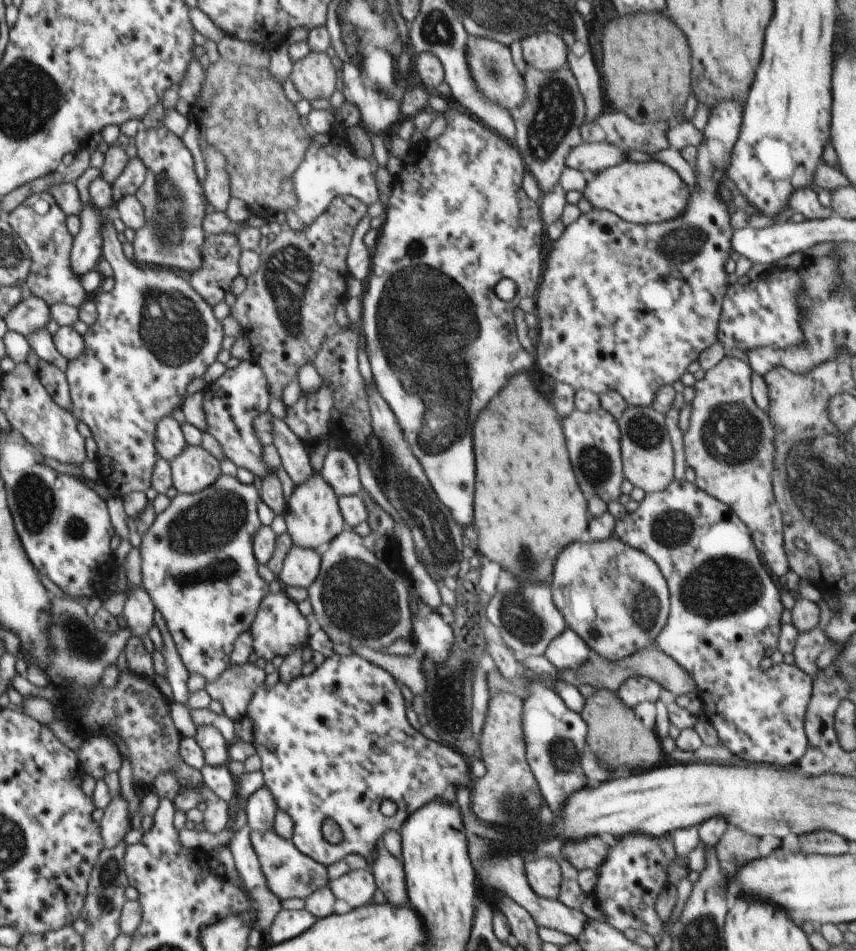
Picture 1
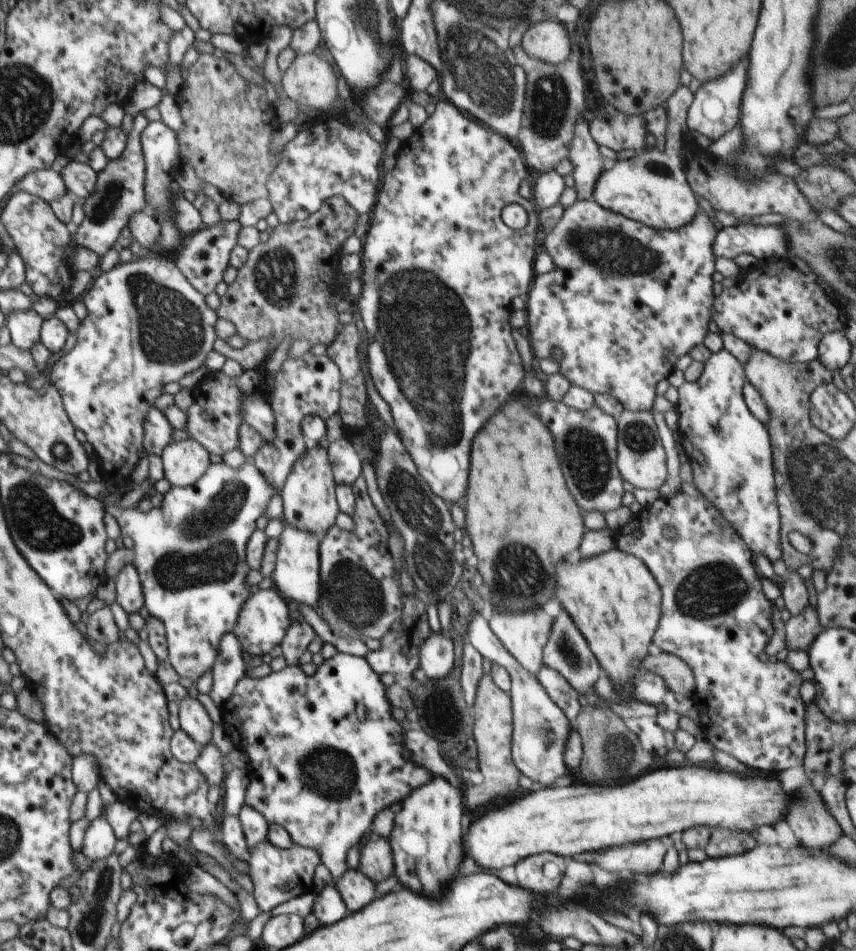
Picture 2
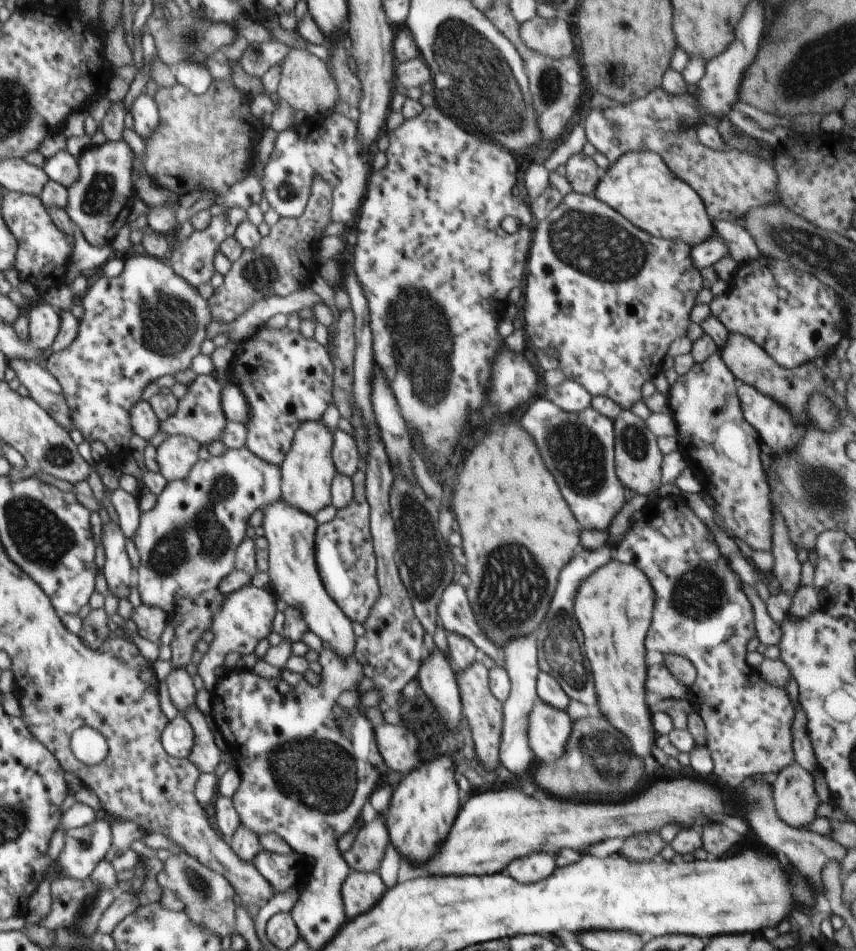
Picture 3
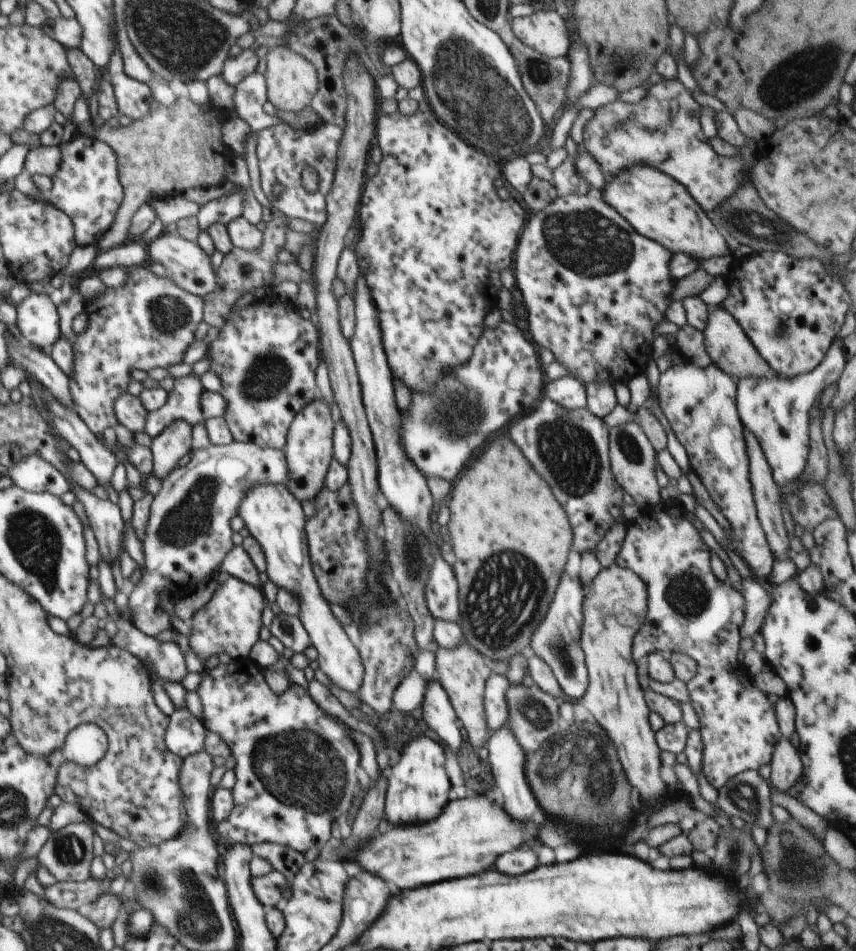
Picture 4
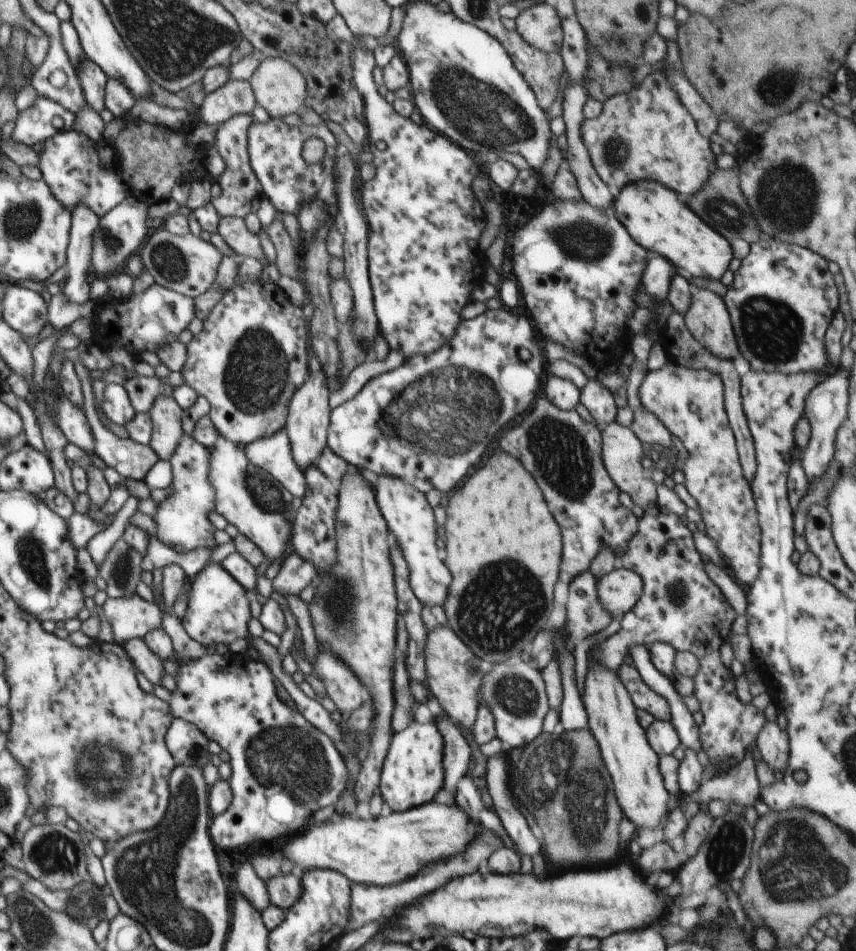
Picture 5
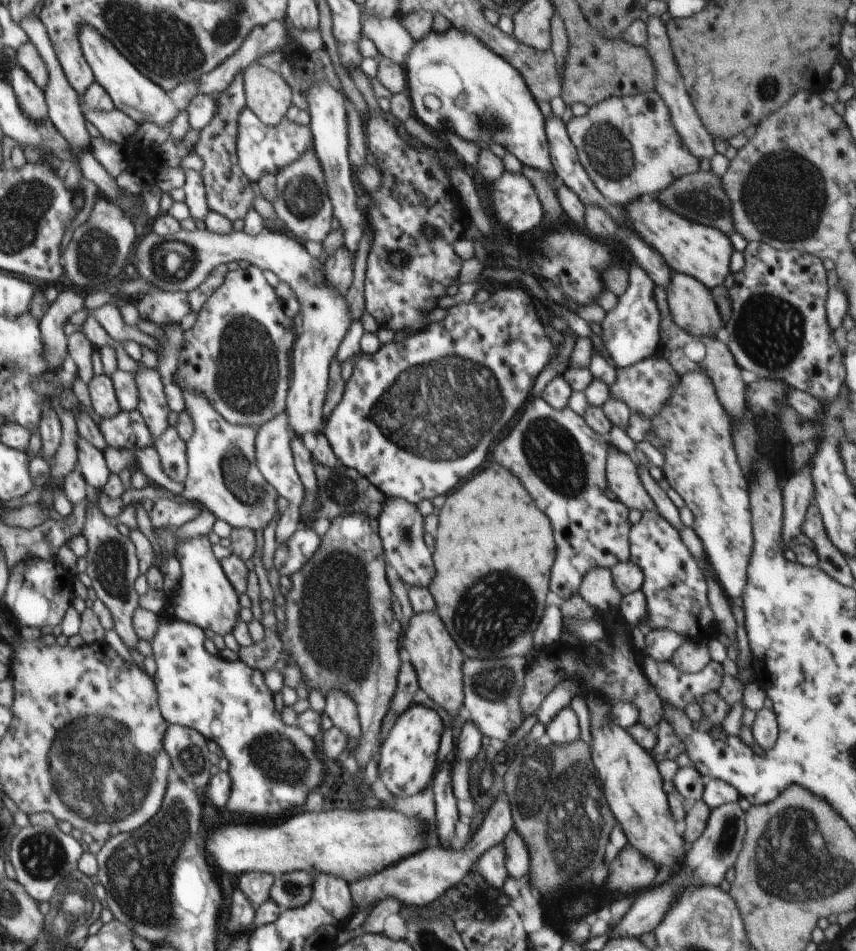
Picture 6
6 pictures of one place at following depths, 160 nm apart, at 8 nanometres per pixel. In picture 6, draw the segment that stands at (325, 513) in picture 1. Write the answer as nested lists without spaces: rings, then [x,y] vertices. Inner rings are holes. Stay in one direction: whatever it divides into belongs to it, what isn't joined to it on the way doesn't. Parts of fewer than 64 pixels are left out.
[[[182,229],[169,236],[160,236],[157,232],[147,230],[142,240],[136,244],[131,261],[134,263],[139,276],[165,291],[184,291],[189,293],[198,288],[218,265],[226,265],[228,262],[240,262],[248,260],[250,264],[262,270],[272,270],[279,280],[290,284],[294,296],[299,302],[299,310],[302,311],[302,334],[297,336],[293,349],[291,350],[291,381],[287,392],[285,413],[288,417],[289,427],[294,436],[302,439],[306,432],[322,434],[321,429],[325,422],[323,406],[326,400],[326,393],[329,385],[330,360],[336,355],[338,346],[342,342],[351,324],[350,311],[345,298],[329,287],[325,277],[324,262],[312,257],[303,242],[295,238],[286,236],[283,232],[263,230],[259,235],[252,236],[244,231],[234,231],[229,235],[219,235],[218,233],[206,230],[187,231]]]

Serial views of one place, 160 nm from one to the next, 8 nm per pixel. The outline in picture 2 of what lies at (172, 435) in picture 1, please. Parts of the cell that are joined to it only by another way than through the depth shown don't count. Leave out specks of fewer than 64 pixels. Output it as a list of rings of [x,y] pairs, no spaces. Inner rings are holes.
[[[156,407],[150,409],[144,423],[143,445],[148,455],[161,456],[164,449],[173,441],[173,426],[166,415]]]

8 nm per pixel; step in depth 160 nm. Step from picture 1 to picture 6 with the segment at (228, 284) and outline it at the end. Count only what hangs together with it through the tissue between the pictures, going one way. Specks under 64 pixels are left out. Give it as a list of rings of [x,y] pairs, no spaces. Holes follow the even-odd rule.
[[[238,75],[226,91],[214,95],[217,96],[218,112],[213,121],[200,131],[200,140],[194,153],[204,160],[204,169],[200,174],[206,187],[208,206],[234,222],[246,216],[255,199],[251,180],[242,172],[237,155],[238,119],[240,113],[247,108],[242,76]]]

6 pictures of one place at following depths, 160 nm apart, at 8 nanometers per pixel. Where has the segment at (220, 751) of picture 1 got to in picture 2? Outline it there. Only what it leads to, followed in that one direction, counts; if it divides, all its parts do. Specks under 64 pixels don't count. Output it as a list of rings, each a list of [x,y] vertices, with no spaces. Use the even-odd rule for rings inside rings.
[[[187,696],[179,702],[179,721],[181,729],[197,742],[200,748],[212,743],[213,720],[203,704],[196,698]]]

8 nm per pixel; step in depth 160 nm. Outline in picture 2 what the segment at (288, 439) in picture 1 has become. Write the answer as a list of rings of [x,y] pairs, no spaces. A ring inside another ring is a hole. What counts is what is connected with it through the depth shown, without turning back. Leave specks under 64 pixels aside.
[[[259,392],[243,400],[243,422],[256,427],[265,441],[275,439],[275,414],[272,407]]]

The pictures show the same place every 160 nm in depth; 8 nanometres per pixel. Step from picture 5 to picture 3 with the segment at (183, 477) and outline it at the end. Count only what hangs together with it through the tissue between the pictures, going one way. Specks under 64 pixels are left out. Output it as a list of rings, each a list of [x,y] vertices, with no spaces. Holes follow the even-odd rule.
[[[244,446],[241,449],[228,449],[227,448],[227,451],[222,456],[215,457],[212,455],[209,460],[200,459],[192,467],[192,470],[187,474],[186,478],[183,478],[182,480],[167,482],[166,486],[164,487],[164,490],[156,497],[155,505],[149,511],[142,511],[141,512],[139,525],[138,525],[137,531],[135,532],[135,535],[133,536],[133,541],[134,541],[134,544],[137,548],[137,550],[138,550],[138,554],[139,554],[140,560],[141,560],[140,565],[138,566],[138,568],[135,571],[135,574],[136,574],[135,584],[136,584],[136,587],[138,589],[138,592],[140,593],[141,602],[144,605],[164,609],[165,613],[168,616],[168,624],[169,624],[169,616],[172,616],[172,620],[174,620],[174,622],[180,622],[180,620],[182,620],[182,622],[184,622],[184,626],[186,626],[186,628],[188,628],[188,644],[174,644],[174,648],[172,649],[172,651],[176,652],[176,654],[178,654],[178,652],[180,652],[180,656],[172,655],[172,657],[171,657],[171,664],[174,668],[184,669],[186,666],[188,666],[188,664],[190,664],[190,662],[192,662],[192,654],[194,654],[194,650],[190,650],[190,648],[192,648],[192,638],[194,638],[194,646],[196,646],[196,642],[198,642],[202,638],[202,634],[204,634],[204,632],[206,632],[206,630],[211,630],[211,628],[212,628],[212,621],[213,621],[215,612],[219,611],[219,608],[223,604],[223,601],[225,600],[225,596],[226,596],[225,594],[220,592],[220,590],[218,589],[218,586],[220,586],[220,582],[222,582],[222,580],[224,580],[224,578],[226,578],[226,576],[228,576],[228,574],[230,574],[232,572],[232,570],[235,568],[235,566],[234,566],[235,558],[236,558],[235,552],[237,551],[238,545],[246,538],[246,526],[248,525],[248,519],[250,518],[250,516],[252,516],[252,514],[254,514],[254,512],[256,512],[256,510],[260,510],[260,509],[264,508],[266,505],[275,503],[280,498],[281,498],[281,470],[280,470],[280,467],[278,465],[273,465],[273,464],[267,463],[265,460],[258,458],[258,456],[256,456],[255,454],[252,454],[252,452],[250,452],[250,450],[248,450]]]

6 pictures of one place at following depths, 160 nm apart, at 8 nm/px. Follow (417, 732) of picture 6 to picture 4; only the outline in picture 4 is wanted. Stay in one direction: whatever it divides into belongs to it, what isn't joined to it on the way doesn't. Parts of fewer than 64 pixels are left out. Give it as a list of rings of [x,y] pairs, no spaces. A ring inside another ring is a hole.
[[[422,737],[414,738],[400,752],[400,760],[389,770],[388,792],[386,792],[386,820],[394,826],[398,824],[420,824],[430,822],[442,814],[442,808],[448,804],[448,792],[450,792],[450,778],[446,773],[446,758],[442,746],[432,739]]]

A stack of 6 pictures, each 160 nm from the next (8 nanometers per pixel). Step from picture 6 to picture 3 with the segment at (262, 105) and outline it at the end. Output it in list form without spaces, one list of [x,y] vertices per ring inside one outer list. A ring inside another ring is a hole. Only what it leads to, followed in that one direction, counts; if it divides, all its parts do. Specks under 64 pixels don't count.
[[[298,48],[289,50],[280,66],[281,79],[277,86],[280,100],[288,103],[294,110],[306,112],[308,119],[332,112],[339,101],[339,90],[324,61],[308,50]]]

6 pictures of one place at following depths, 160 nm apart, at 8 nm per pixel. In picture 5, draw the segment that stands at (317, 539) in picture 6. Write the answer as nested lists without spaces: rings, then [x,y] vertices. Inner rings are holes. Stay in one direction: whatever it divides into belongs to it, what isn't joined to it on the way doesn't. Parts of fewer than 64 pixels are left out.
[[[292,552],[278,569],[278,574],[273,580],[273,590],[284,597],[299,596],[300,592],[310,584],[314,575],[318,574],[315,566],[306,562],[306,559],[296,552]]]

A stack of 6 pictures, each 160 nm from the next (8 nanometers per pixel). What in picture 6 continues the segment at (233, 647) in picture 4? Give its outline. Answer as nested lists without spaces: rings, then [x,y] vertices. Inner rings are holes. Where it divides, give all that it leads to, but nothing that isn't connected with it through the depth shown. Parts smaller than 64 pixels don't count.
[[[207,536],[183,541],[174,548],[175,558],[182,567],[182,580],[178,590],[173,592],[162,613],[169,618],[196,625],[204,630],[212,630],[220,636],[232,633],[239,618],[239,594],[229,583],[220,561],[212,553],[212,545]]]

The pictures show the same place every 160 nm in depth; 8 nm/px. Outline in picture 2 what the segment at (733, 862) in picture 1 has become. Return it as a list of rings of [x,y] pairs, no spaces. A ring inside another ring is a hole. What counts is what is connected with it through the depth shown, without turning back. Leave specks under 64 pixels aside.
[[[713,828],[705,851],[708,858],[717,859],[722,856],[730,856],[730,854],[748,852],[754,846],[756,846],[756,840],[752,838],[752,834],[739,830]]]

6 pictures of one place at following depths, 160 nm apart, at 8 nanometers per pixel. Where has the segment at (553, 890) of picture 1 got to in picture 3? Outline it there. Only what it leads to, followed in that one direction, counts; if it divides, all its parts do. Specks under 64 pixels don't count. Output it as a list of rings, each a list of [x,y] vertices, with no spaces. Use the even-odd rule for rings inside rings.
[[[530,854],[526,858],[514,860],[508,866],[508,874],[522,884],[544,880],[554,870],[556,870],[556,862],[554,862],[554,856],[550,854]]]

